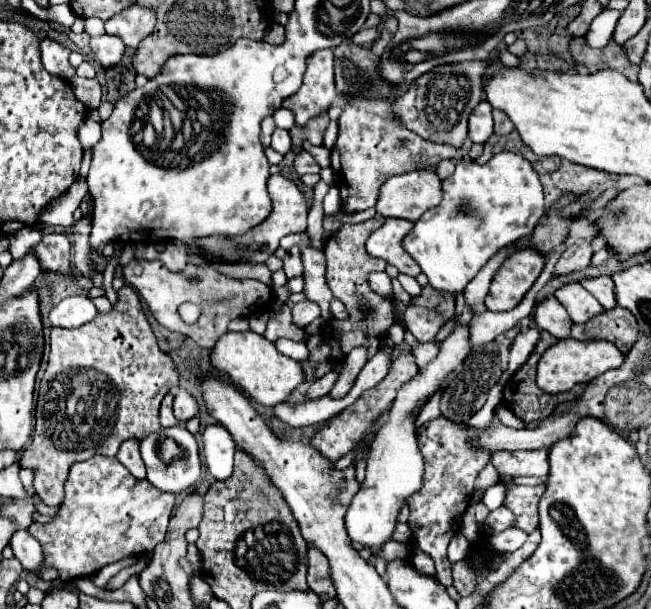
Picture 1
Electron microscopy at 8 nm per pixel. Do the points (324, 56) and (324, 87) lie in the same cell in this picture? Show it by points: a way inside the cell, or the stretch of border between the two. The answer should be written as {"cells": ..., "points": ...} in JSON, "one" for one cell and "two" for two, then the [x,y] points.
{"cells":"one","points":[[327,70]]}

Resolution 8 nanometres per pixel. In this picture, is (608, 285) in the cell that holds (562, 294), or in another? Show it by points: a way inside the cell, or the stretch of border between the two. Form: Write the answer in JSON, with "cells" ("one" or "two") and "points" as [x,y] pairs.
{"cells":"two","points":[[580,283],[598,300],[605,310]]}

